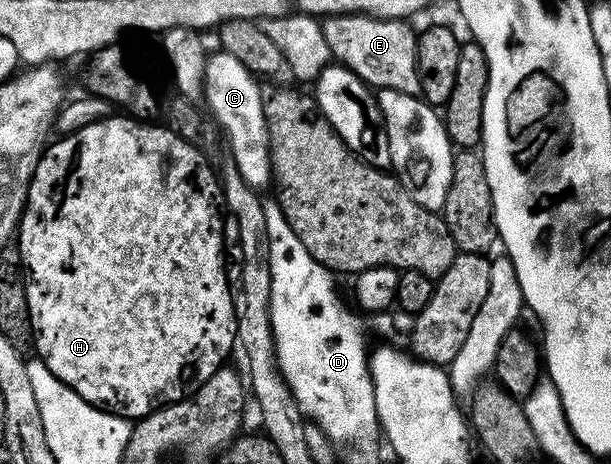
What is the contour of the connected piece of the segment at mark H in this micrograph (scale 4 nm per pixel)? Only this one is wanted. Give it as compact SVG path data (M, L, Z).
M111 115L72 134L63 135L40 155L39 164L32 174L32 183L28 186L28 201L24 203L24 214L18 227L19 265L26 275L24 291L26 304L30 308L34 350L40 353L37 354L39 361L46 364L58 381L64 382L91 406L99 406L120 418L139 420L153 410L185 397L193 387L206 381L227 363L224 361L228 353L232 346L234 350L237 345L236 304L233 287L228 287L228 274L224 271L224 222L220 219L218 174L212 171L213 163L198 152L198 148L186 144L186 140L177 138L175 132L163 125L154 126L155 123L121 115Z

